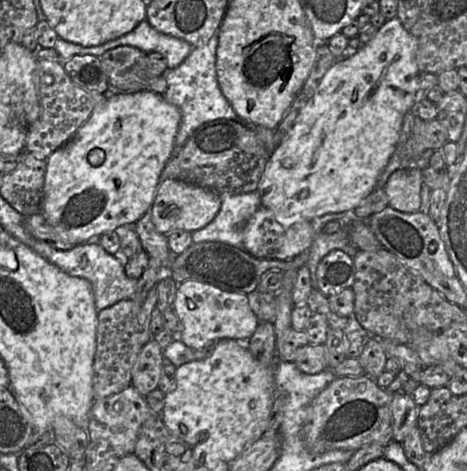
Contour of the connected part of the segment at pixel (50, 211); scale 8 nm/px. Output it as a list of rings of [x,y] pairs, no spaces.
[[[111,91],[106,95],[106,99],[94,108],[88,120],[77,130],[71,139],[46,158],[43,200],[40,210],[46,221],[74,246],[97,240],[101,235],[112,232],[125,224],[135,224],[150,209],[154,201],[157,187],[160,184],[161,172],[174,149],[180,122],[180,110],[176,106],[168,103],[162,95],[152,91]]]

